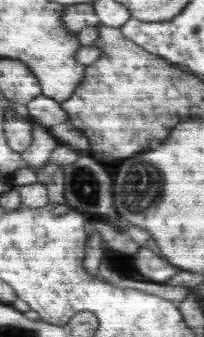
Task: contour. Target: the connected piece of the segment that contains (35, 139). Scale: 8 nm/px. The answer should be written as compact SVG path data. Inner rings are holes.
M38 123L31 124L31 132L30 147L21 154L29 167L38 171L48 163L52 151L56 149L58 140L50 133L48 128L44 127L44 125L38 125Z

